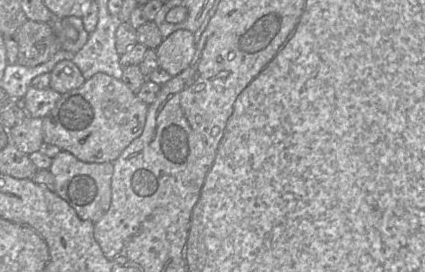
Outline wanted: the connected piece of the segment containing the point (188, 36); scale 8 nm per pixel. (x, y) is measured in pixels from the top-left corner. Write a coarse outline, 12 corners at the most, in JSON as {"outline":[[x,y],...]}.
{"outline":[[177,30],[156,48],[158,67],[174,77],[188,67],[194,33]]}

